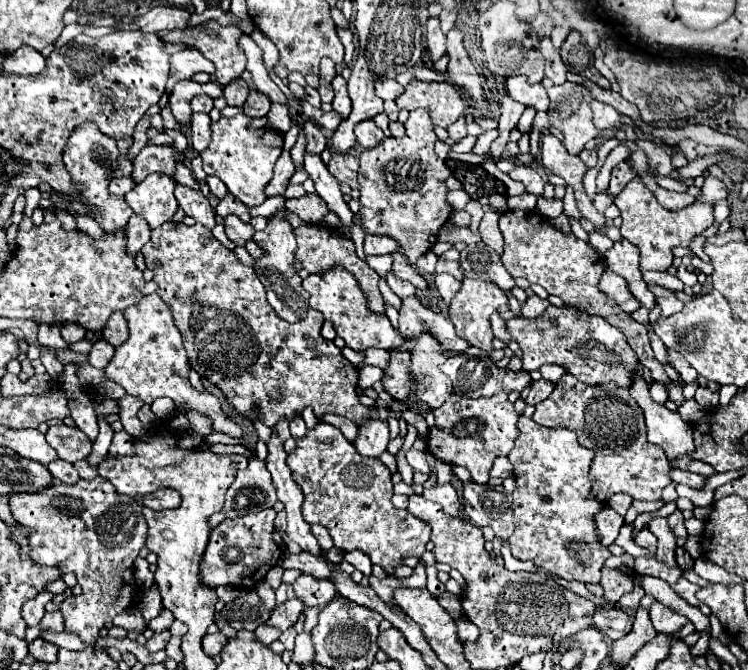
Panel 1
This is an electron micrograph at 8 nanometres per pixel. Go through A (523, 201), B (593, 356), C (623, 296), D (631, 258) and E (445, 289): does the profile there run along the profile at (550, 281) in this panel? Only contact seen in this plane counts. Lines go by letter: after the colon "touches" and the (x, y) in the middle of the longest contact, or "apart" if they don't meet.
A: touches (521, 209)
B: touches (609, 324)
C: touches (607, 297)
D: touches (603, 261)
E: apart

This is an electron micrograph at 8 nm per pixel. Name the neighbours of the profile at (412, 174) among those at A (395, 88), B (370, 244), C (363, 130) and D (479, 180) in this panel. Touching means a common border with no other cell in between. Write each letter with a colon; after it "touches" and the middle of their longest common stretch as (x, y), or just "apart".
A: apart
B: touches (386, 236)
C: touches (375, 145)
D: touches (448, 167)

